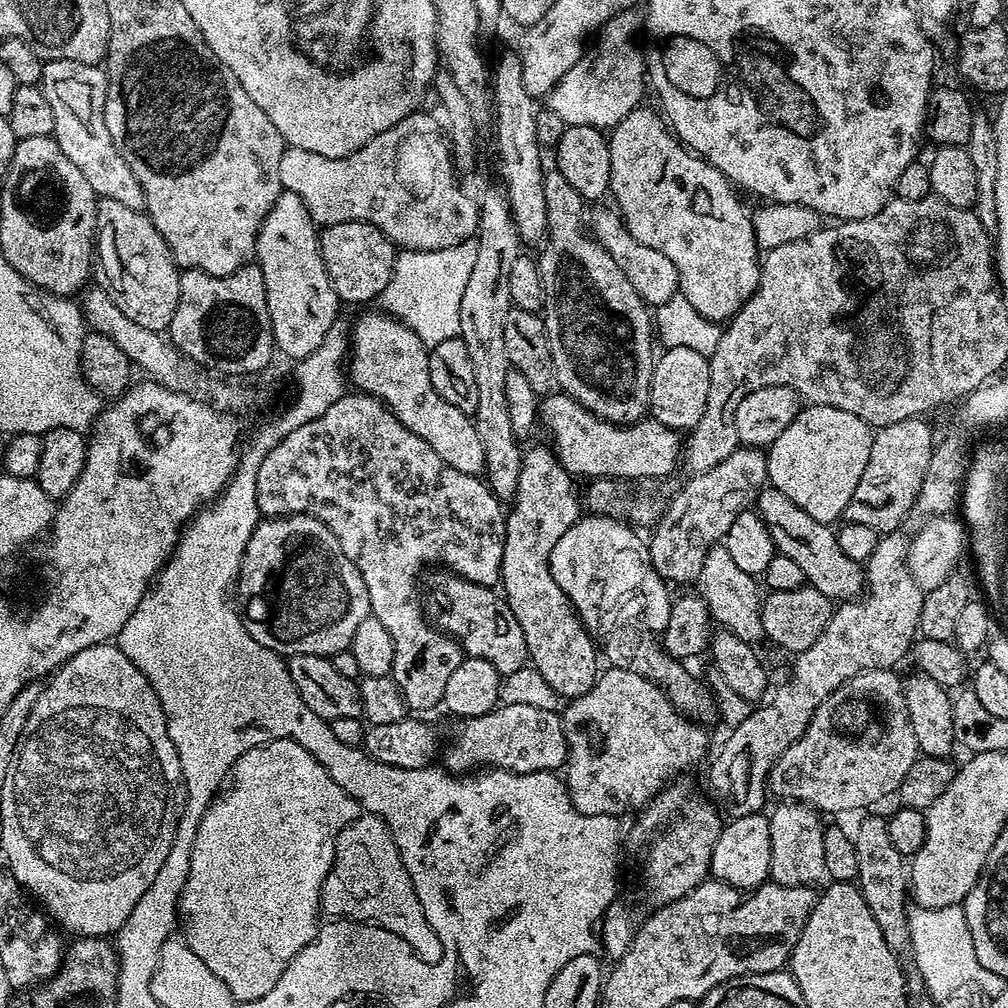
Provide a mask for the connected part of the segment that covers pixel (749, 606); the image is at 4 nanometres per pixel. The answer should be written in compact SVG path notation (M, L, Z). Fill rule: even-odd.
M723 546L710 548L705 556L705 566L701 570L698 579L699 586L704 587L702 598L708 604L708 610L712 614L713 621L721 629L738 634L742 642L753 646L759 645L759 640L765 639L762 614L762 588L757 577L746 574L746 570L740 569L735 564L734 558L730 558L730 550Z

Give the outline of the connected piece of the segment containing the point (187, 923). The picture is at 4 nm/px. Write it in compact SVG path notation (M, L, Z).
M271 740L259 744L257 748L246 750L236 759L232 771L228 773L226 783L209 804L194 834L194 846L190 850L190 870L180 891L178 909L178 924L181 929L184 927L183 942L226 984L236 1002L257 1000L262 998L262 994L270 994L278 978L282 978L288 963L316 937L318 925L322 920L320 895L323 892L323 883L326 882L327 874L331 870L331 864L334 862L336 839L342 829L354 823L361 815L360 803L350 794L346 794L346 790L342 790L342 786L338 786L338 782L334 782L334 778L326 774L326 770L316 761L314 754L310 754L310 750L306 750L298 742Z

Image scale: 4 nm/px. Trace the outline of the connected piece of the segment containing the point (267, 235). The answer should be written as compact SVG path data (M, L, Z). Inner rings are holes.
M281 191L258 230L254 260L266 282L266 302L276 348L284 351L292 362L314 354L322 346L322 338L326 338L330 326L337 323L336 311L342 308L342 301L332 289L320 257L317 225L313 224L298 194Z

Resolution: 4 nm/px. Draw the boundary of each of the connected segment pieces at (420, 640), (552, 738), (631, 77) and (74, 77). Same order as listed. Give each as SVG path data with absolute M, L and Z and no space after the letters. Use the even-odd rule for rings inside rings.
M359 390L353 391L353 393L353 396L351 393L338 398L338 402L334 402L334 406L330 406L324 414L306 422L306 426L298 426L298 430L294 430L286 438L282 438L282 442L278 442L278 446L274 446L268 451L266 458L262 460L262 466L258 468L258 478L256 479L258 510L261 517L264 518L313 516L315 520L322 522L336 535L338 546L342 546L342 554L346 554L346 558L350 558L350 562L354 562L354 566L362 574L362 582L366 582L366 590L372 607L371 615L376 616L378 622L382 622L382 626L386 626L390 638L394 638L394 666L390 673L392 681L402 690L405 705L411 711L412 708L416 711L413 713L424 714L427 708L432 708L435 704L437 707L443 701L446 682L450 678L450 674L454 674L454 670L458 670L460 663L466 659L466 653L451 636L438 631L428 623L422 607L422 592L418 587L418 581L429 566L443 566L447 571L475 584L499 585L506 508L480 476L462 474L462 470L454 470L454 466L442 462L442 458L438 458L438 454L434 454L434 450L430 450L430 446L426 446L426 442L422 442L422 438L418 438L418 434L414 434L409 428L402 426L402 422L379 398L367 396Z
M504 704L492 711L469 720L461 719L452 740L452 749L444 756L443 767L452 774L468 774L473 770L491 766L501 772L534 774L535 772L556 772L565 767L568 759L568 736L564 732L564 721L556 712L542 710L529 704Z
M625 10L617 12L607 24L603 25L604 41L597 46L596 49L589 51L581 56L577 64L561 78L552 91L546 97L546 107L554 110L554 114L558 114L558 118L562 118L562 122L566 126L590 126L601 130L611 130L616 127L618 122L622 122L622 118L626 118L626 114L630 114L633 110L641 107L644 96L644 88L646 92L646 56L638 45L632 41L632 35L636 31L641 31L642 20L635 16L635 11Z
M50 60L44 65L44 73L39 85L44 89L50 107L54 109L54 138L58 146L62 146L62 154L82 170L86 182L96 191L101 200L113 200L122 202L122 206L131 208L144 208L144 195L142 186L138 186L138 178L126 166L122 154L118 154L118 146L114 146L114 138L110 138L110 130L106 130L104 121L104 103L108 93L108 77L103 67L94 64L83 64L82 62L70 62L69 60Z

